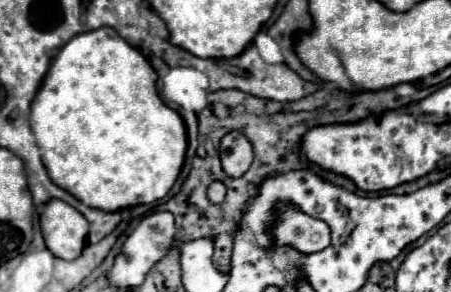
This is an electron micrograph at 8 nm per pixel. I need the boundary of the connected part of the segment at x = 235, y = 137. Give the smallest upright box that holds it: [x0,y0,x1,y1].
[219,130,253,178]

